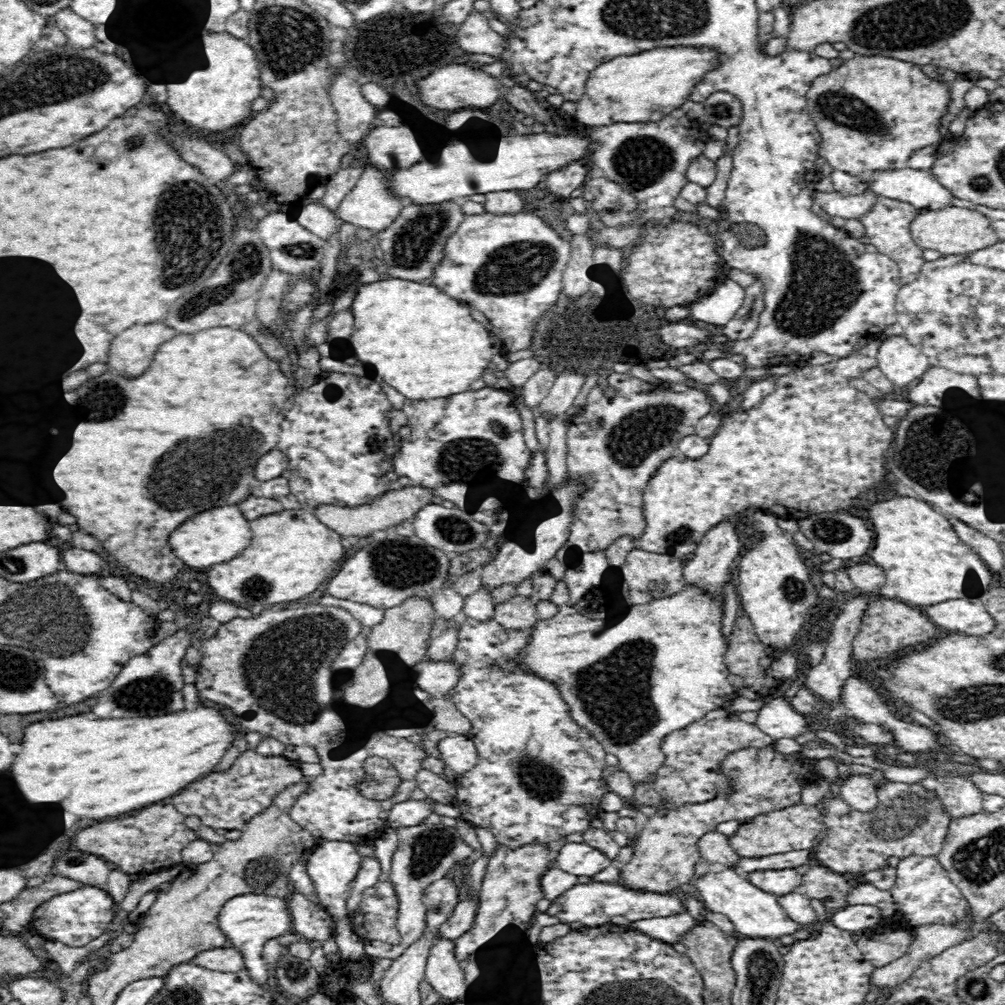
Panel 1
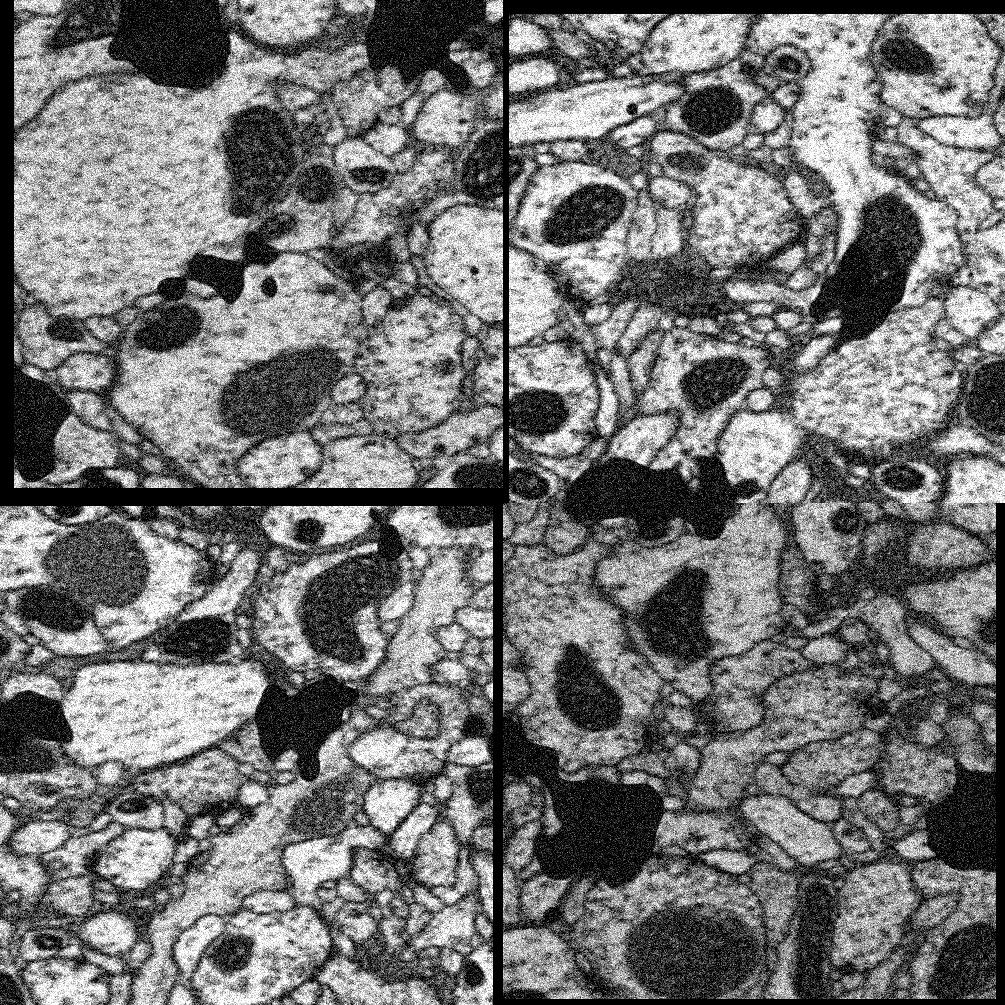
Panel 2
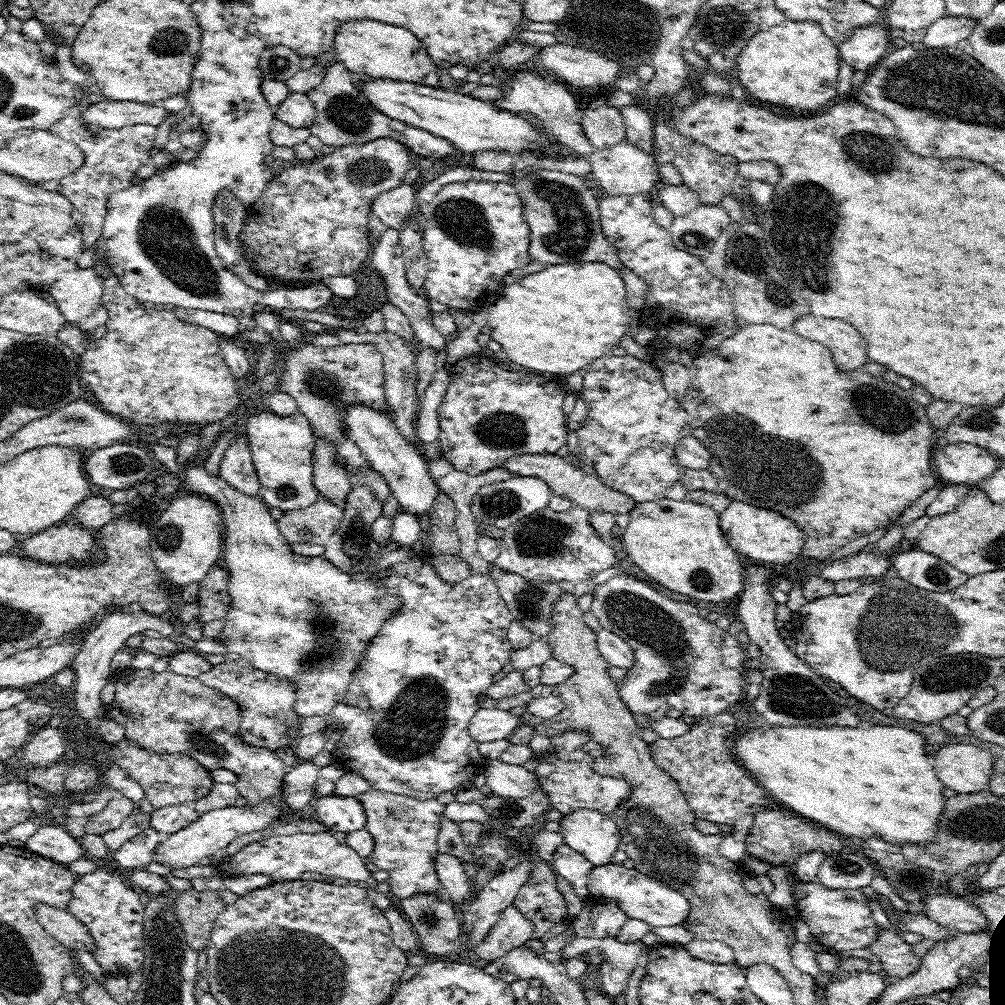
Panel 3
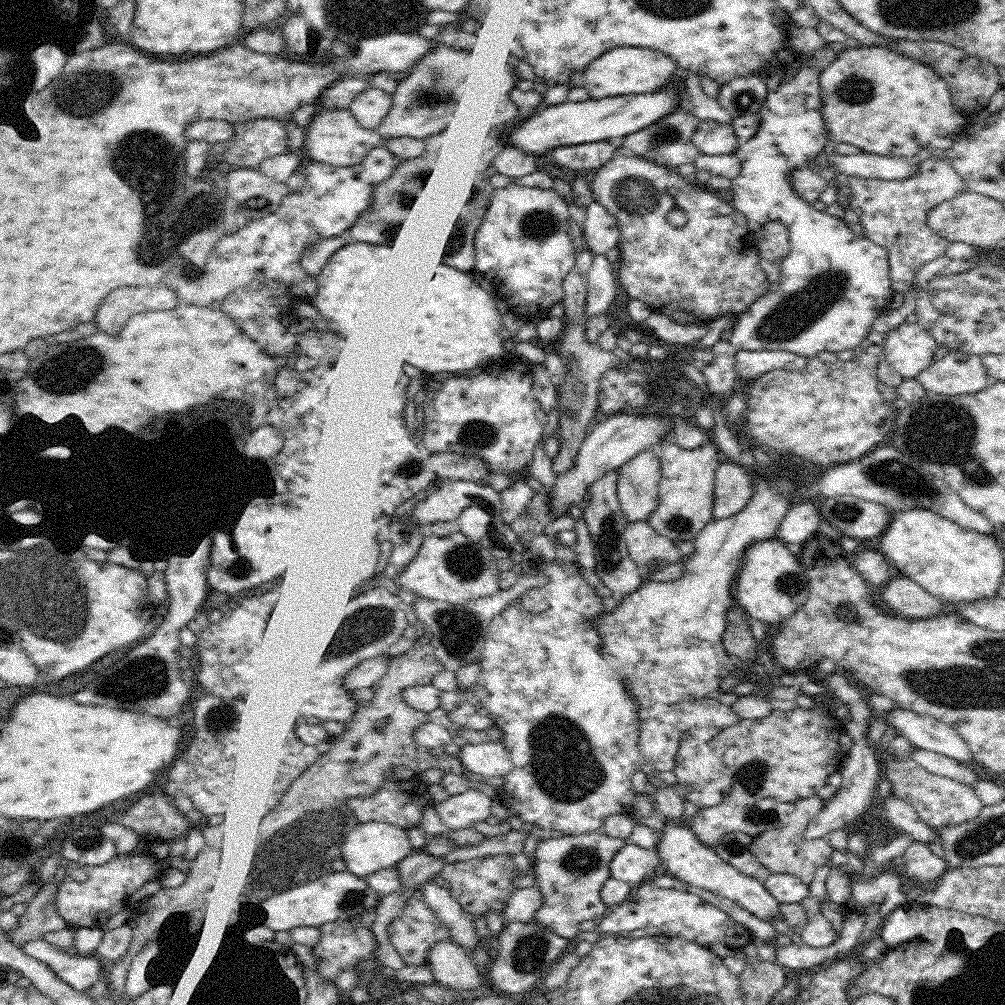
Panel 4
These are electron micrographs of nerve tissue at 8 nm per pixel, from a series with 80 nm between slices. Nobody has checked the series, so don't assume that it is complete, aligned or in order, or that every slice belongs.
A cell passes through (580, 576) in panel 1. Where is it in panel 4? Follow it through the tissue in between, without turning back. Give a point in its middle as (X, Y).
(602, 509)

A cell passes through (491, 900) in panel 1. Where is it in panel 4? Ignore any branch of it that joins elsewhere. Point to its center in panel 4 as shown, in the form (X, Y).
(571, 870)

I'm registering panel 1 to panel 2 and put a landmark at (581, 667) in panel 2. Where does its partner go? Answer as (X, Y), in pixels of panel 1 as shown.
(527, 736)

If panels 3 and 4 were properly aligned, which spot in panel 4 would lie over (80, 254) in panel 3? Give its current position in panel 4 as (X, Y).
(909, 309)

